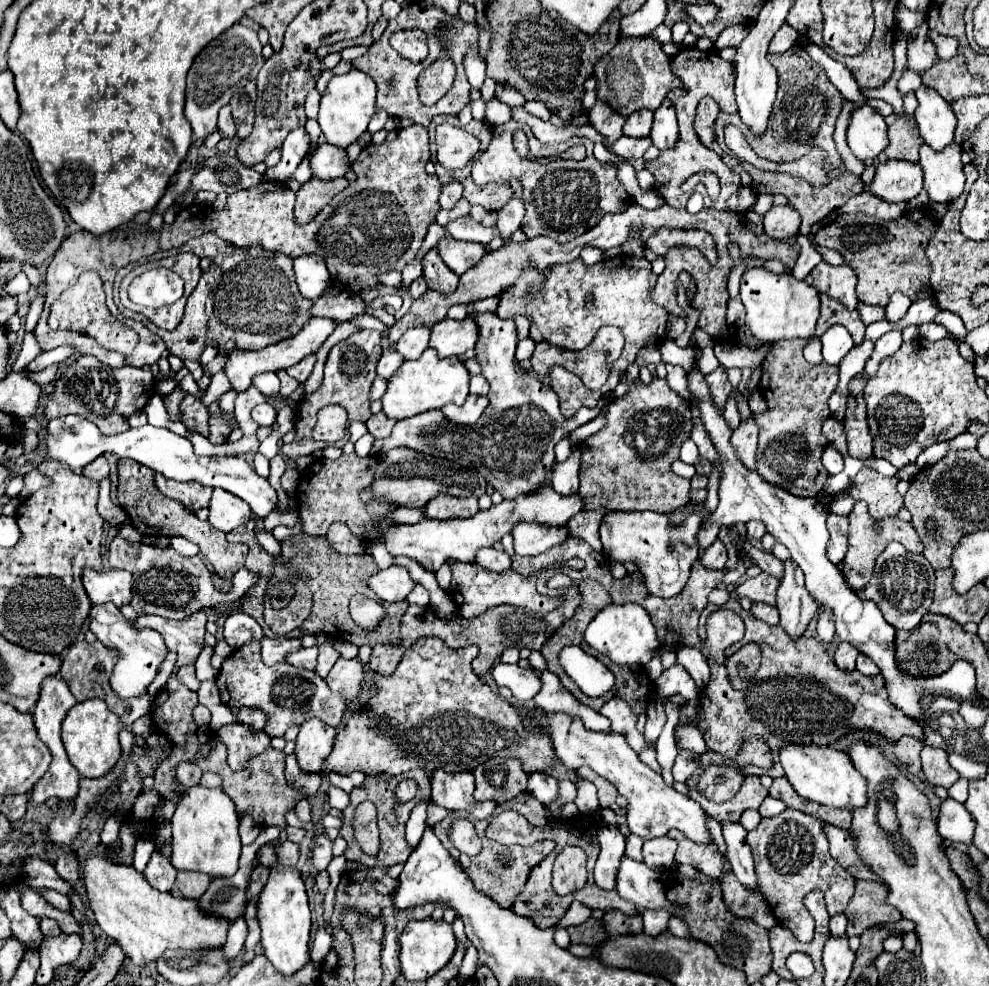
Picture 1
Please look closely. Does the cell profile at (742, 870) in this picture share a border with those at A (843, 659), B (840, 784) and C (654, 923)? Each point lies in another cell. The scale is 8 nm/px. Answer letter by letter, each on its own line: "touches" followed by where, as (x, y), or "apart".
A: apart
B: apart
C: apart

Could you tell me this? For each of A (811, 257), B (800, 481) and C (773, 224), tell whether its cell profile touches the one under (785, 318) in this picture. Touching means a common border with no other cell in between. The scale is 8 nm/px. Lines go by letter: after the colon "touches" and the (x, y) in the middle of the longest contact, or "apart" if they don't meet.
A: touches (795, 277)
B: touches (790, 339)
C: apart

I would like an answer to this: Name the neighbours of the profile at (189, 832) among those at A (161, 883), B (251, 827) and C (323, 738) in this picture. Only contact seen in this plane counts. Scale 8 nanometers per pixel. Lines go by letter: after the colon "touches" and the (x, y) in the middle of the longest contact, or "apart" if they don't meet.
A: touches (173, 864)
B: touches (238, 831)
C: apart

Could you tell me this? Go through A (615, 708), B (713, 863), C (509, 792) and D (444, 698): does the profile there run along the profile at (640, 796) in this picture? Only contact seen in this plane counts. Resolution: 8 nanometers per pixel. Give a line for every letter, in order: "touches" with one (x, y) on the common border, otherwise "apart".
A: touches (626, 740)
B: touches (687, 836)
C: apart
D: touches (551, 744)

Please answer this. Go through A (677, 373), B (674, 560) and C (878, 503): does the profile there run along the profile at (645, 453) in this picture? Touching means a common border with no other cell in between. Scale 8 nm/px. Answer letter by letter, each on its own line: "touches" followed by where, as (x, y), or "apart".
A: touches (675, 391)
B: touches (636, 510)
C: apart

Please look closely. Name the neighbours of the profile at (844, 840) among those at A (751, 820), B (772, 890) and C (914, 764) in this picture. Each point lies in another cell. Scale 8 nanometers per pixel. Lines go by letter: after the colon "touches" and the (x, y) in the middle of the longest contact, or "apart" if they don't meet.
A: apart
B: touches (833, 857)
C: apart

